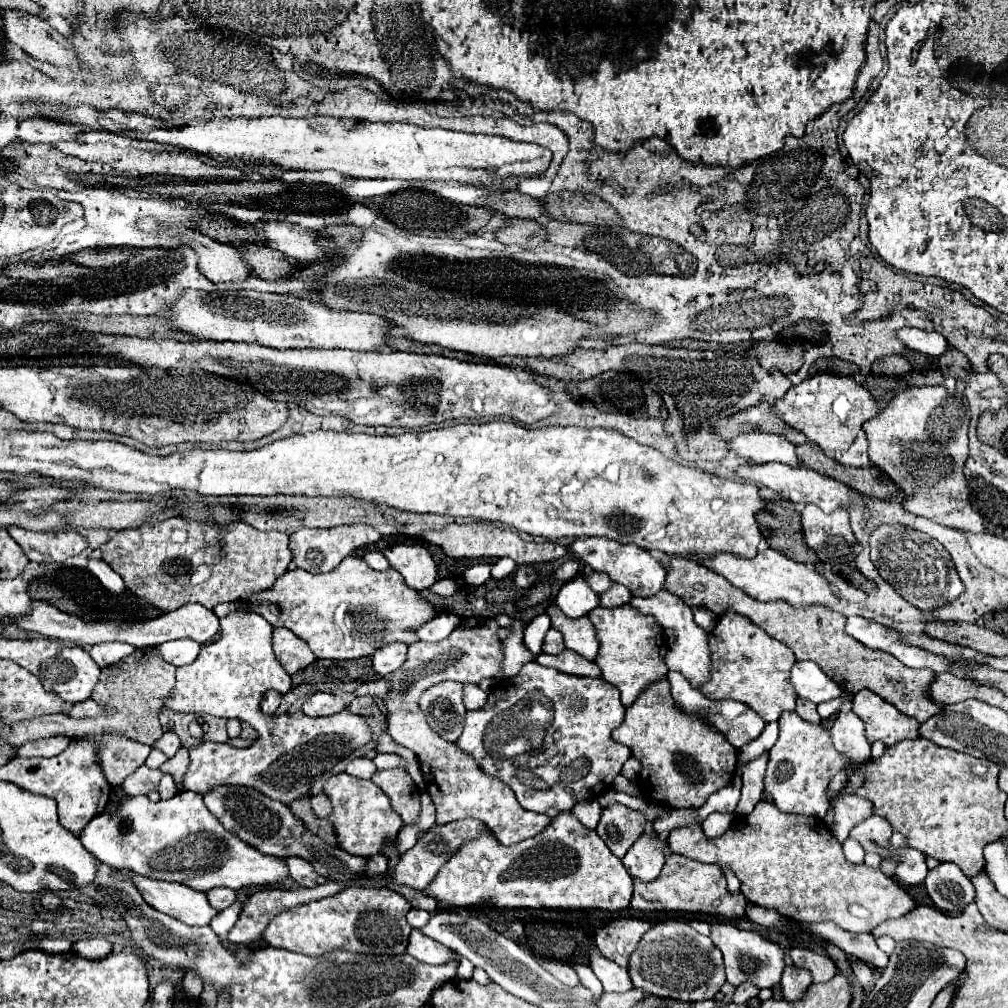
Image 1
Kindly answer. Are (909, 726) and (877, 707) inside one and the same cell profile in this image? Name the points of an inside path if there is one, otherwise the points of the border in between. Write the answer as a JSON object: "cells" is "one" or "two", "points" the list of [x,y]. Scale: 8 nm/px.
{"cells":"one","points":[[897,725]]}

